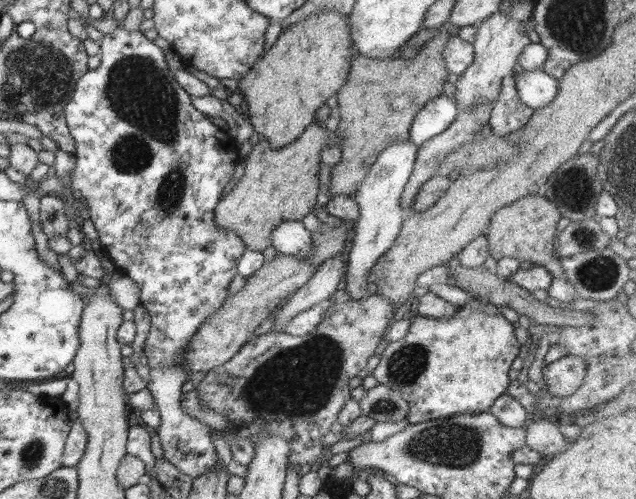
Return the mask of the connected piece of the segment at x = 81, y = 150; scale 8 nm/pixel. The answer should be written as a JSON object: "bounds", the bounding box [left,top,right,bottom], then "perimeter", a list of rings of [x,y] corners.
{"bounds":[64,20,246,478],"perimeter":[[[125,20],[120,21],[117,30],[112,31],[109,35],[104,35],[99,45],[100,65],[96,69],[89,69],[86,74],[78,79],[74,86],[74,92],[72,92],[70,99],[64,106],[64,117],[70,129],[70,135],[74,137],[74,145],[76,145],[76,151],[72,153],[76,157],[76,164],[74,164],[74,168],[69,174],[70,187],[72,187],[72,190],[81,191],[88,203],[90,219],[97,230],[101,251],[108,255],[110,260],[114,260],[114,264],[118,266],[118,269],[122,270],[122,274],[132,278],[140,286],[140,305],[147,309],[151,315],[151,327],[142,352],[148,358],[147,364],[150,366],[151,377],[148,388],[150,388],[157,411],[160,412],[162,418],[160,426],[157,427],[157,437],[163,450],[163,457],[172,465],[175,465],[182,473],[197,478],[202,474],[206,474],[206,472],[212,472],[214,466],[220,464],[220,460],[218,460],[217,451],[210,437],[210,433],[213,432],[212,427],[202,424],[181,409],[181,398],[184,395],[182,386],[190,379],[190,373],[183,367],[184,350],[186,350],[190,338],[192,338],[195,331],[198,331],[202,322],[216,313],[222,306],[222,302],[226,300],[226,296],[229,294],[228,285],[237,274],[236,265],[238,265],[238,260],[246,251],[246,244],[242,242],[242,238],[237,239],[230,231],[216,227],[216,222],[214,222],[214,209],[223,198],[224,187],[233,180],[236,165],[241,160],[239,144],[235,143],[228,131],[214,125],[206,114],[194,107],[191,102],[191,95],[174,79],[173,73],[168,68],[165,57],[166,51],[160,49],[150,39],[147,39],[139,29],[129,29]]]}

